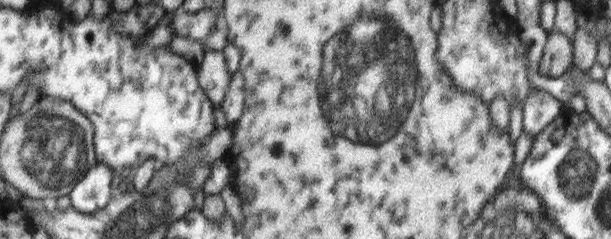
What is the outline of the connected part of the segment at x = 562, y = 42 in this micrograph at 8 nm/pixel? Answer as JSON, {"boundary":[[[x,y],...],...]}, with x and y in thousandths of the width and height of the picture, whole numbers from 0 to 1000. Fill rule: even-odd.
{"boundary":[[[903,126],[882,247],[879,301],[884,318],[910,331],[921,318],[936,264],[936,184],[925,142]]]}

